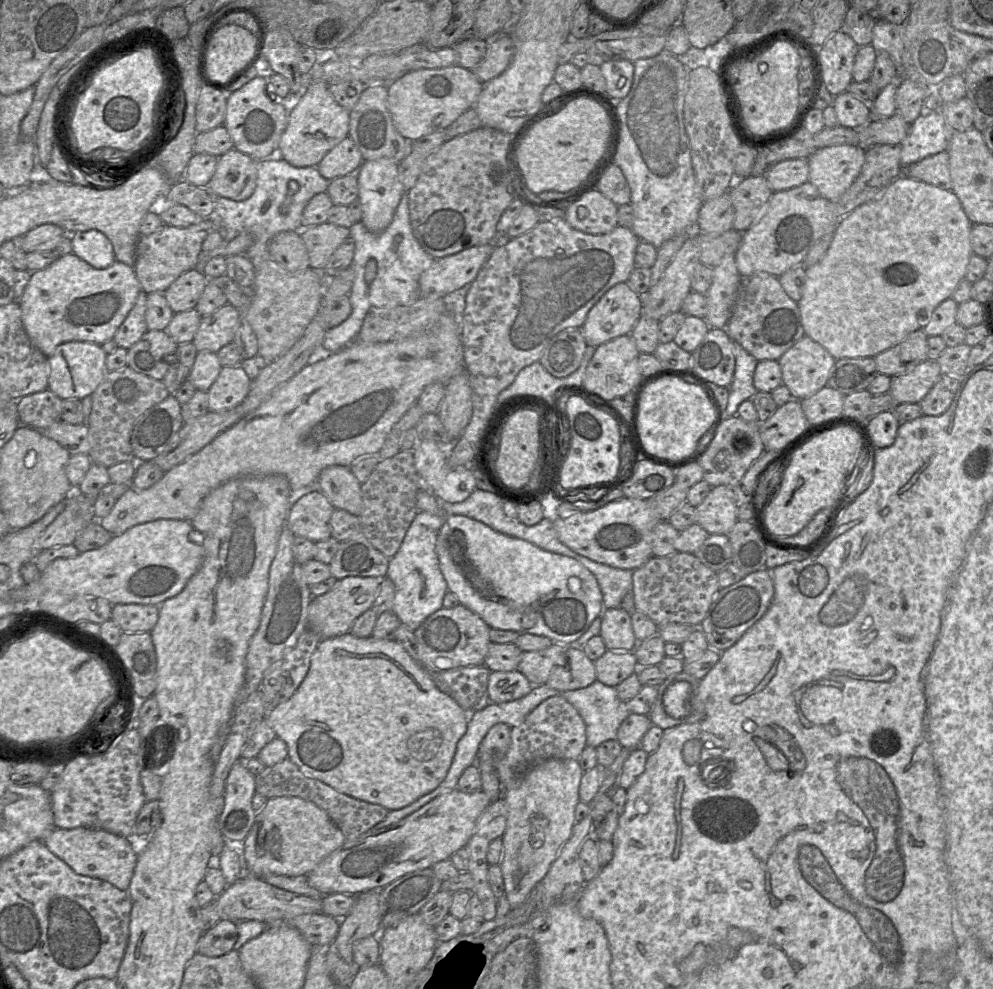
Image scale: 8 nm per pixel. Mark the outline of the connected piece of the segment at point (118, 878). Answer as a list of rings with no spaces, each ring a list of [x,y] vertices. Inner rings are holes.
[[[94,828],[55,829],[44,841],[46,848],[75,873],[102,879],[127,891],[138,857],[135,840]]]

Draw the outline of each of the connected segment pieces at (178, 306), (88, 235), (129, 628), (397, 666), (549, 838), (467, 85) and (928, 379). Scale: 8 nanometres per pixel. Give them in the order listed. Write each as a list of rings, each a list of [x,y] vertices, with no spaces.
[[[200,267],[192,268],[175,279],[164,292],[172,311],[178,313],[195,308],[207,280]]]
[[[98,230],[66,233],[71,235],[72,253],[94,268],[110,266],[116,259],[110,240]]]
[[[150,604],[112,605],[111,618],[122,630],[128,633],[151,632],[159,618],[159,607]]]
[[[348,632],[320,641],[311,657],[309,670],[302,683],[287,701],[269,709],[266,721],[276,736],[287,744],[288,758],[303,774],[318,779],[341,793],[379,804],[391,811],[413,803],[441,784],[453,761],[457,743],[467,731],[469,716],[470,714],[464,711],[453,698],[439,690],[430,673],[396,640],[376,639],[372,636],[359,638]]]
[[[548,759],[525,770],[513,788],[503,790],[508,818],[503,834],[503,855],[499,864],[505,895],[511,910],[520,906],[546,876],[561,848],[572,834],[575,810],[584,771],[578,760]]]
[[[460,65],[409,71],[387,84],[388,111],[398,132],[410,142],[447,129],[465,111],[473,108],[484,84],[474,70]]]
[[[926,360],[905,374],[891,377],[889,394],[895,405],[919,404],[941,375],[938,362]]]

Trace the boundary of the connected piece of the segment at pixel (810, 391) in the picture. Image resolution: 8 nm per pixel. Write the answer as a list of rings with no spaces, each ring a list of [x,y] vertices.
[[[804,335],[778,360],[782,372],[782,384],[790,391],[792,398],[804,400],[827,386],[836,359],[819,343]]]

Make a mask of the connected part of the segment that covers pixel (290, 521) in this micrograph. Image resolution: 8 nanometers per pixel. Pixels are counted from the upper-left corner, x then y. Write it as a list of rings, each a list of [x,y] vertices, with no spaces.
[[[317,488],[294,498],[286,518],[286,526],[297,537],[314,543],[331,537],[330,518],[335,507]]]

